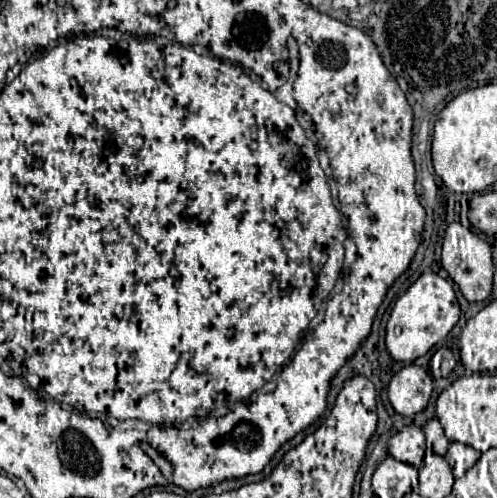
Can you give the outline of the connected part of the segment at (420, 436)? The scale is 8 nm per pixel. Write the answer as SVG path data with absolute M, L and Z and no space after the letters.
M406 426L404 430L396 432L390 442L390 454L400 460L400 462L406 462L414 468L420 466L422 462L422 456L424 456L424 450L426 450L426 444L424 444L424 432L418 428L418 426Z

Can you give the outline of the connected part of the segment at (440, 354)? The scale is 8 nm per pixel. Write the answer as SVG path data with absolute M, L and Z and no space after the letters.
M441 347L431 358L430 373L434 378L447 377L453 371L456 363L455 355L451 349Z

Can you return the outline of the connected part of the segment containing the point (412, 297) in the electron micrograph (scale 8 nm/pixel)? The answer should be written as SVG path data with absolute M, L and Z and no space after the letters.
M424 272L404 296L398 298L390 320L386 324L386 346L394 360L414 362L424 356L434 344L438 344L456 326L460 318L460 304L448 280L434 272Z

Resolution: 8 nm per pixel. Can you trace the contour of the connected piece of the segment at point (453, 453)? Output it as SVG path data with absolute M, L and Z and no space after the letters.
M452 442L450 448L448 448L448 454L446 454L444 458L446 458L446 462L450 464L454 476L460 478L460 476L464 476L466 470L470 470L470 468L478 462L480 452L474 450L474 448L470 448L470 446L466 446L466 444Z

